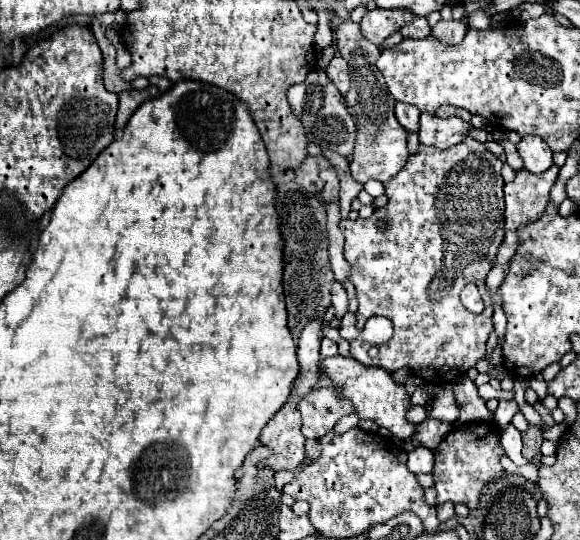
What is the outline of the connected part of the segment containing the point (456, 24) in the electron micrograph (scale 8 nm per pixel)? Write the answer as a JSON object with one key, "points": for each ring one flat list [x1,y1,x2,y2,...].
{"points":[[440,19,434,27,432,27,432,33,434,35,438,35,444,43,460,43,462,41,462,37,466,35,466,23,460,19,460,21,456,21,456,19]]}

